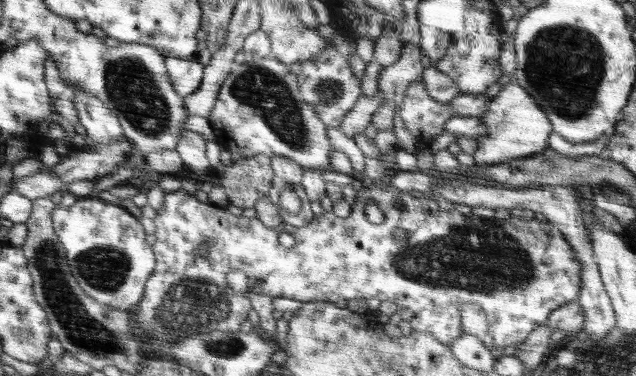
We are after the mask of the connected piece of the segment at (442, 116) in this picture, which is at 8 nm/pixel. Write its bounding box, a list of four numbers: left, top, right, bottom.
[397,75,455,151]

